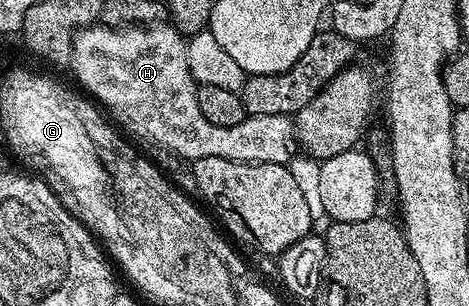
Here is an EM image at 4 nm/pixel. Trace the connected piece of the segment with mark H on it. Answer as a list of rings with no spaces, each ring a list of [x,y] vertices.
[[[86,24],[73,35],[71,70],[77,73],[78,80],[90,90],[88,93],[109,114],[111,112],[117,117],[115,122],[121,130],[123,128],[127,133],[134,134],[145,142],[154,142],[155,145],[162,146],[163,149],[170,150],[181,158],[196,160],[203,156],[223,156],[223,160],[236,162],[251,164],[270,162],[280,166],[286,165],[298,149],[294,119],[284,114],[275,116],[254,114],[234,126],[211,124],[211,120],[203,116],[203,108],[199,108],[197,95],[199,83],[189,70],[186,45],[186,39],[181,31],[172,24],[129,24],[120,29],[102,24]]]

